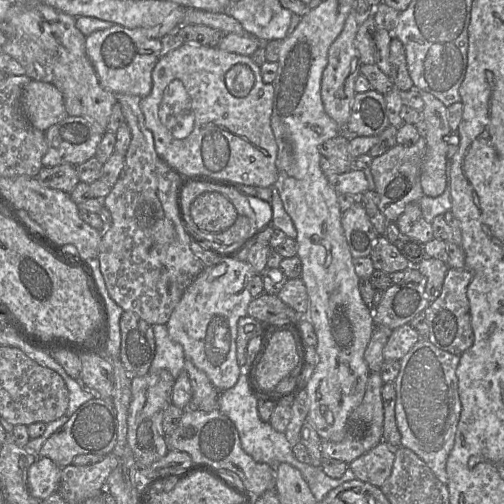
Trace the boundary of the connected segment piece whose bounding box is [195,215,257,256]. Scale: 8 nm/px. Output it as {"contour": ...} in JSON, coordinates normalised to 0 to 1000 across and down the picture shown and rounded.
{"contour":[[[472,427],[466,442],[438,462],[407,460],[391,446],[389,452],[397,456],[397,462],[387,460],[397,476],[411,480],[429,498],[446,508],[466,506],[498,472],[506,470],[506,464],[510,464],[510,448],[496,446],[492,433],[484,427]]]}

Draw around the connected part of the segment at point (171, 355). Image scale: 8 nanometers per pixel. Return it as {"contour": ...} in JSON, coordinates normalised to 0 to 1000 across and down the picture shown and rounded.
{"contour":[[[308,643],[302,649],[308,671],[308,706],[296,738],[329,732],[349,750],[365,734],[363,688],[337,671],[327,643]]]}

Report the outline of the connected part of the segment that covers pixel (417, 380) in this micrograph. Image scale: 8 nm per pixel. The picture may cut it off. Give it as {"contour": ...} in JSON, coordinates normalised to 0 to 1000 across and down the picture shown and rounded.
{"contour":[[[833,671],[792,714],[794,734],[782,756],[786,776],[784,829],[796,861],[796,887],[817,893],[887,960],[885,919],[901,885],[915,821],[905,732],[915,704],[905,704]]]}

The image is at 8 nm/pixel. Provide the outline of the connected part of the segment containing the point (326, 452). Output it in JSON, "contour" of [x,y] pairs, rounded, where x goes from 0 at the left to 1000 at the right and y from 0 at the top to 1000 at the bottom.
{"contour":[[[732,736],[722,788],[690,827],[683,871],[675,877],[639,873],[639,903],[692,921],[758,875],[762,821],[756,774],[760,762],[754,738]]]}

